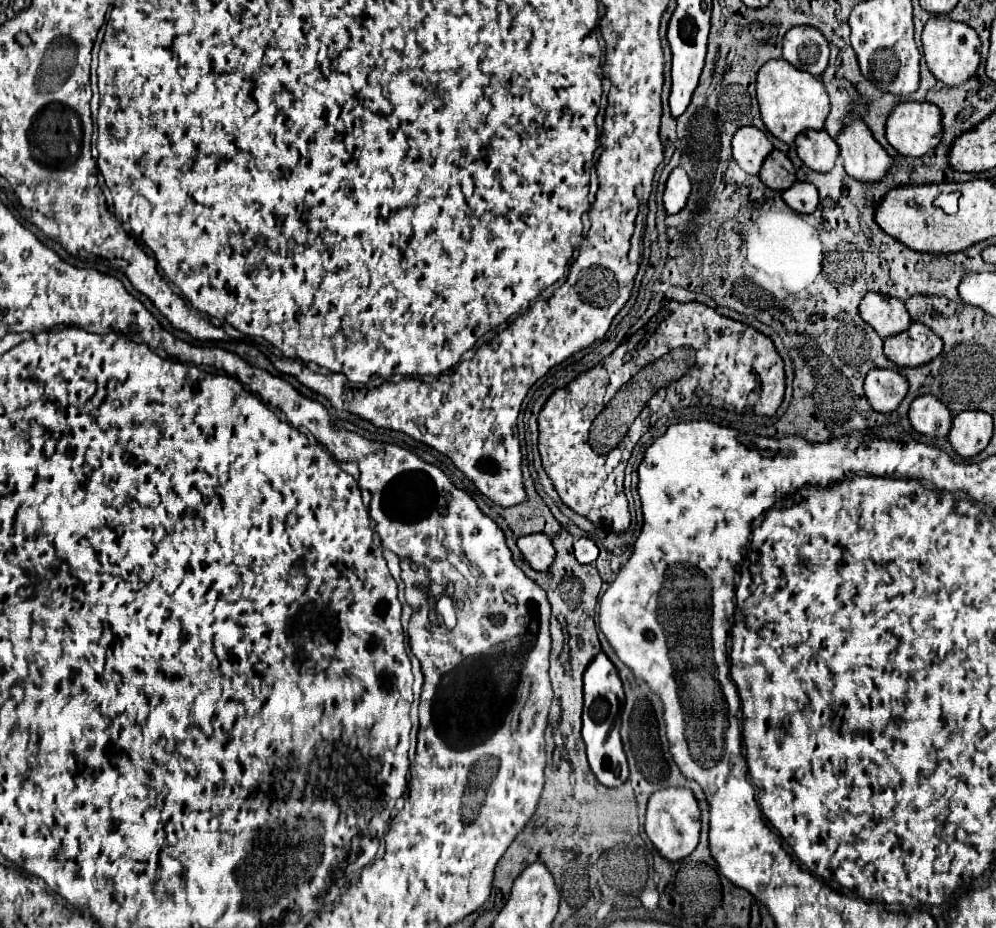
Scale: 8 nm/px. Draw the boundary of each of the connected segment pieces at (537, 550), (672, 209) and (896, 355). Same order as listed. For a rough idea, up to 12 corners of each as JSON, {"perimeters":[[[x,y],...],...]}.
{"perimeters":[[[542,533],[520,537],[522,557],[536,571],[546,571],[556,555]],[[672,169],[662,195],[666,213],[686,205],[690,181],[686,171]],[[922,323],[884,341],[898,367],[920,367],[942,353],[942,339]]]}

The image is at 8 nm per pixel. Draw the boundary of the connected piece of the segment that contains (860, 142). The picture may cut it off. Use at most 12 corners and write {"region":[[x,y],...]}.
{"region":[[846,117],[836,139],[846,173],[862,183],[880,183],[896,159]]}

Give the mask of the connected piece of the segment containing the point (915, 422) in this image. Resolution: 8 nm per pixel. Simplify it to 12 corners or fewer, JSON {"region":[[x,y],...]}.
{"region":[[918,397],[910,405],[914,431],[932,439],[946,437],[948,407]]}

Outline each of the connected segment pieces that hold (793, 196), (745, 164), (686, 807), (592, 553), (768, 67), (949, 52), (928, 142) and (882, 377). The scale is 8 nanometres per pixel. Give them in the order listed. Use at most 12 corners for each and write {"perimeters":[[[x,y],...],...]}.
{"perimeters":[[[794,183],[782,191],[786,205],[812,213],[818,191],[812,183]],[[740,127],[732,155],[746,173],[756,175],[774,147],[760,129]],[[686,787],[650,797],[646,835],[664,859],[698,847],[700,807]],[[578,539],[574,555],[580,563],[592,563],[598,547],[592,539]],[[784,59],[762,65],[756,99],[788,145],[824,129],[830,99],[818,77]],[[930,17],[922,33],[932,75],[954,87],[980,65],[978,33]],[[928,101],[896,105],[888,143],[904,157],[942,141],[942,111]],[[872,369],[864,391],[878,413],[892,413],[908,391],[902,375]]]}

